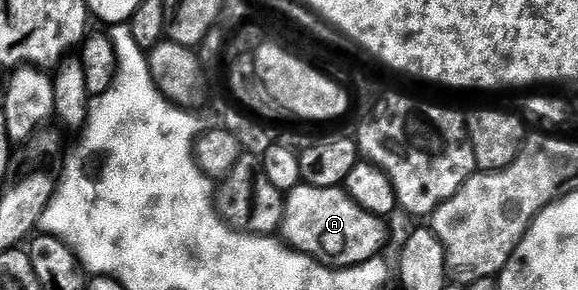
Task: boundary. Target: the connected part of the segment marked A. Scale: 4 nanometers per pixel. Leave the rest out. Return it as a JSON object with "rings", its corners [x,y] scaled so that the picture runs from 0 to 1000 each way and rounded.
{"rings":[[[521,628],[493,662],[491,683],[495,717],[484,810],[497,852],[587,928],[619,921],[663,876],[670,759],[637,734],[637,721],[623,721],[623,707],[616,707],[616,693],[609,693],[606,669],[592,645],[547,652],[547,638]]]}

